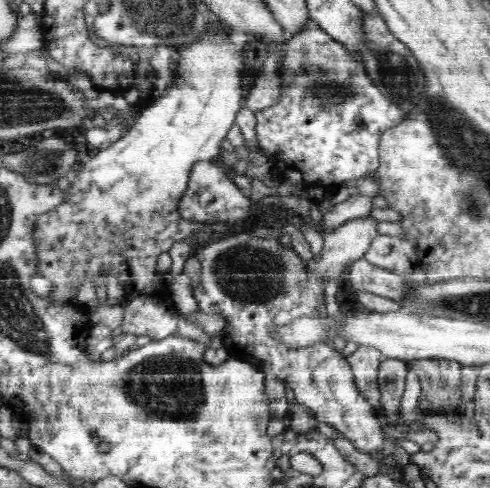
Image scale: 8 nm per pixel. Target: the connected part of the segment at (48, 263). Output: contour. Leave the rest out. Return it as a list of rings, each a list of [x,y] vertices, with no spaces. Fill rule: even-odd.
[[[213,35],[205,37],[201,43],[191,43],[191,47],[187,51],[179,52],[178,60],[176,61],[176,77],[167,86],[164,94],[143,109],[141,117],[137,117],[134,120],[131,129],[125,132],[120,139],[109,145],[107,149],[99,151],[99,155],[93,155],[93,159],[90,159],[89,163],[85,163],[85,167],[81,167],[83,171],[81,171],[79,179],[69,189],[69,199],[63,199],[63,203],[58,203],[52,209],[39,214],[39,217],[36,218],[34,228],[32,229],[32,240],[38,242],[38,261],[45,263],[45,265],[38,265],[36,275],[47,277],[49,281],[55,283],[52,303],[56,303],[58,307],[68,307],[68,305],[60,305],[60,303],[73,303],[77,299],[77,283],[81,279],[97,279],[99,273],[105,273],[105,275],[107,273],[119,273],[119,277],[123,281],[123,289],[125,289],[125,293],[129,297],[129,305],[125,307],[125,321],[121,325],[121,327],[125,327],[124,334],[149,336],[152,340],[161,340],[178,333],[177,319],[181,315],[175,311],[173,303],[153,303],[155,301],[153,293],[157,291],[155,289],[155,277],[157,277],[155,263],[157,263],[157,257],[163,251],[169,251],[173,247],[173,243],[189,237],[191,233],[195,233],[197,229],[203,227],[203,223],[185,223],[185,218],[179,212],[179,203],[182,201],[183,192],[186,191],[189,185],[190,173],[195,164],[203,160],[214,161],[215,155],[220,155],[221,151],[223,151],[221,149],[221,141],[226,141],[227,131],[235,123],[235,116],[242,107],[241,70],[244,67],[242,46],[243,44],[238,44],[238,40],[228,43],[220,35]]]

